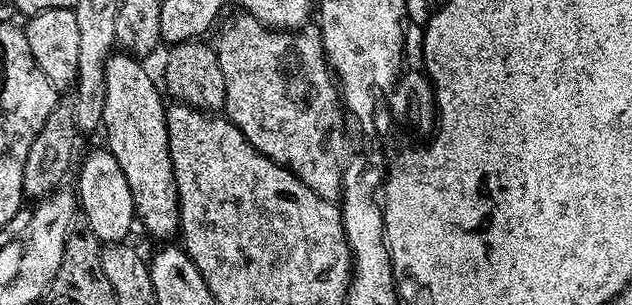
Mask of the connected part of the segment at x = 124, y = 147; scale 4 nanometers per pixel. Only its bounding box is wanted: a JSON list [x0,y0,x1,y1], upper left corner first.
[102,52,180,240]

